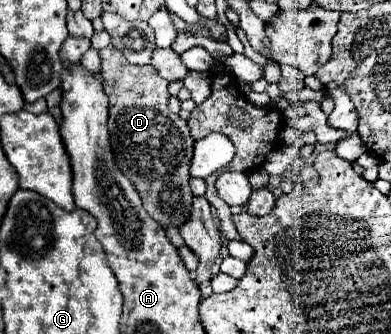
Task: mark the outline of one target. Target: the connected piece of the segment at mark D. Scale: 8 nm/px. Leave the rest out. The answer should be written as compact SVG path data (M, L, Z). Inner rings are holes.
M115 46L99 50L103 90L109 98L109 142L119 170L133 182L145 210L163 228L181 226L191 216L193 192L189 188L189 166L193 136L185 120L167 108L167 80L153 66L127 64ZM163 192L163 208L161 208Z

